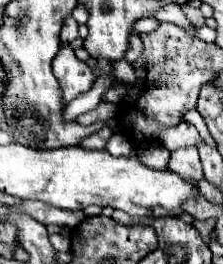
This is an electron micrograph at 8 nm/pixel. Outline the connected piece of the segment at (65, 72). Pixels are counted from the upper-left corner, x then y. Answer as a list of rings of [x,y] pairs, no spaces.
[[[61,47],[59,53],[53,59],[53,75],[57,77],[63,93],[63,103],[71,103],[77,95],[87,93],[93,83],[95,75],[91,73],[91,67],[83,61],[79,61],[69,47]]]

